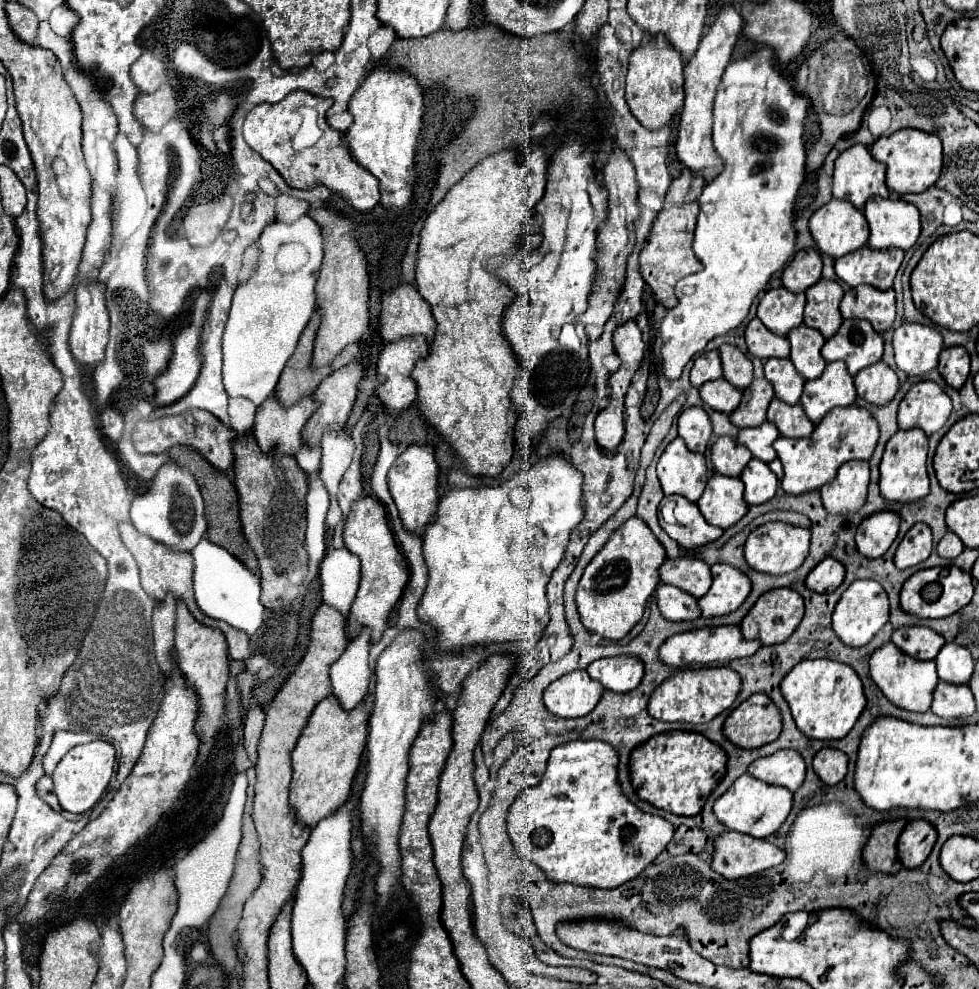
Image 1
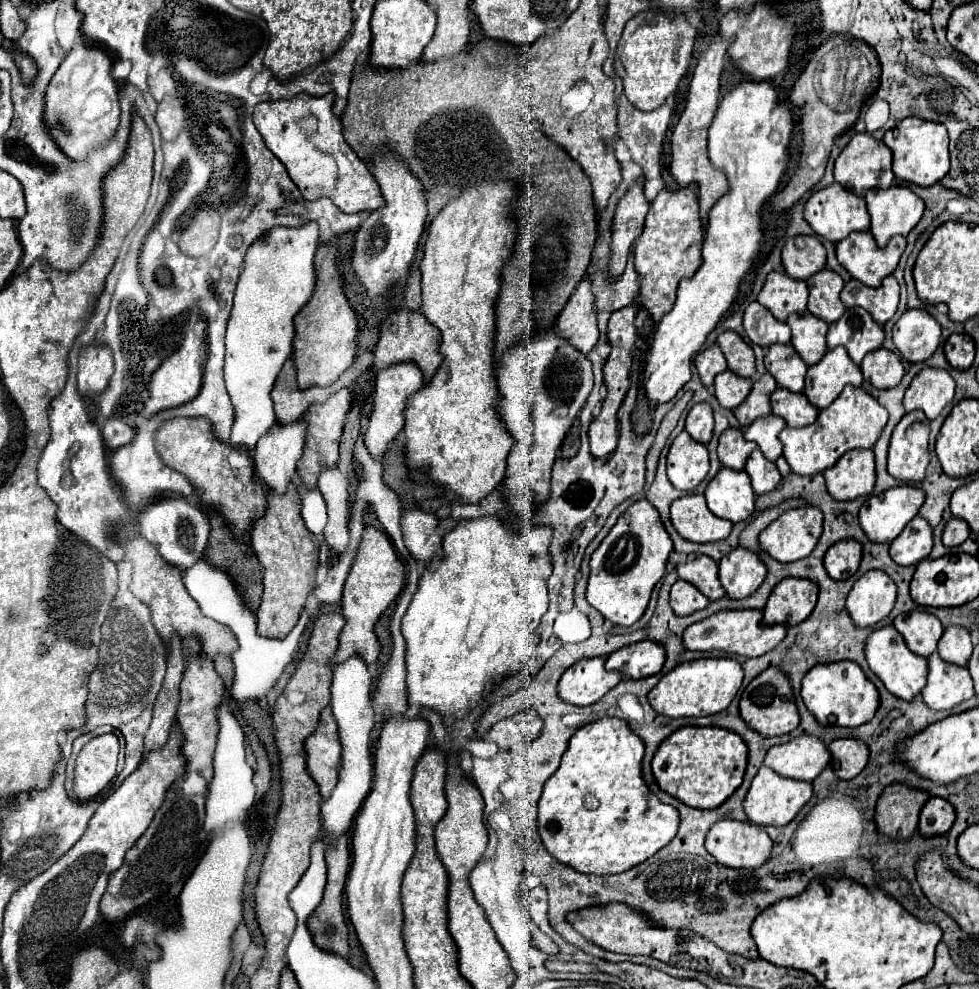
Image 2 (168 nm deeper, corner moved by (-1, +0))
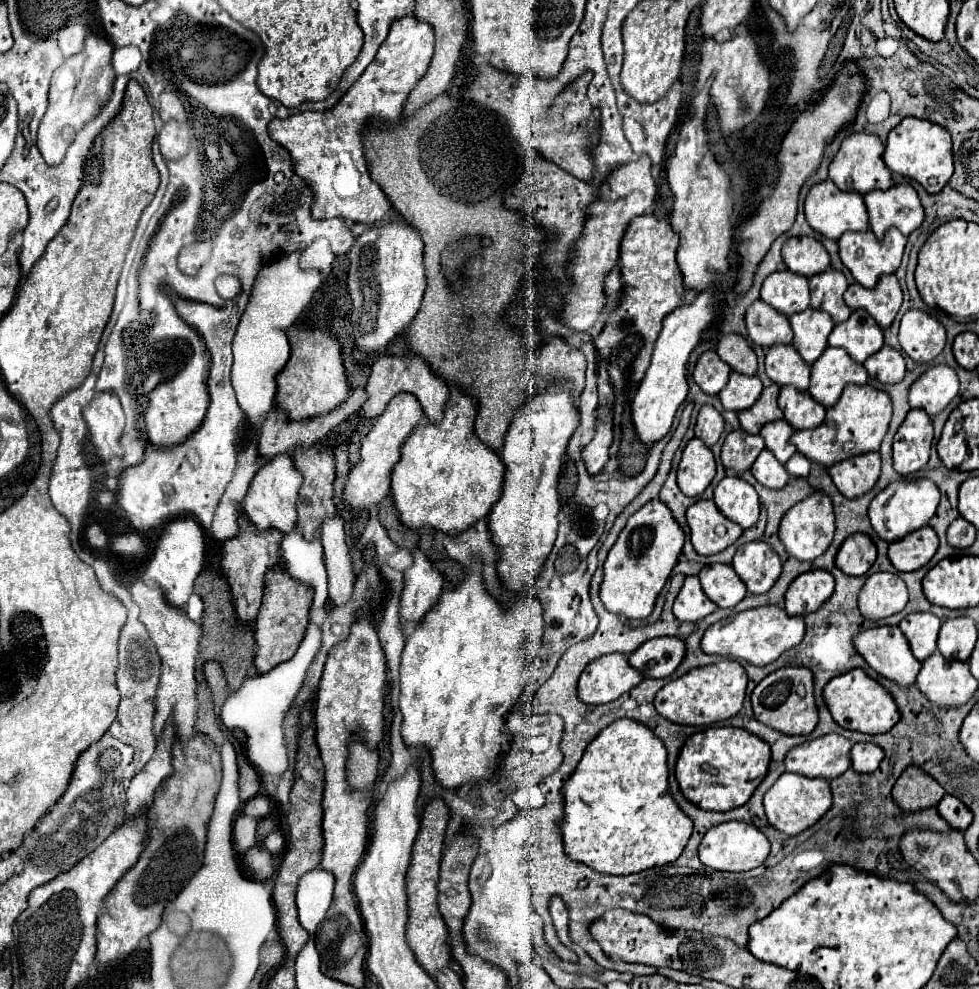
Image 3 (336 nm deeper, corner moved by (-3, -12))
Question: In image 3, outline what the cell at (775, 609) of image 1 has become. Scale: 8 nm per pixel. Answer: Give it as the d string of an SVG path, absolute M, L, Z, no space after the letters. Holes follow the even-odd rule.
M813 569L799 575L785 593L785 609L789 615L807 615L817 611L833 593L835 579L825 569Z

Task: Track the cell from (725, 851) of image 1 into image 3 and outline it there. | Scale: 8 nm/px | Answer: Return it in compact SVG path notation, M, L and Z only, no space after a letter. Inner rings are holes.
M725 821L725 823L719 823L711 829L707 829L707 833L699 845L699 859L703 865L717 869L717 871L751 871L765 863L769 849L771 849L771 845L769 845L767 837L751 823Z

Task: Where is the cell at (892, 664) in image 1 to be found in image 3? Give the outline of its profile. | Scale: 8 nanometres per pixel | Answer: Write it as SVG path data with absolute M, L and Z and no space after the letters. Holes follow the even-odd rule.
M871 627L853 637L857 653L883 677L907 687L915 681L921 661L909 649L909 643L899 627Z

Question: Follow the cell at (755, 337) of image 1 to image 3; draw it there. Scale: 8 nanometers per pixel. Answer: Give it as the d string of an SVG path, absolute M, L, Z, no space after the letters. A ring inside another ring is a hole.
M761 299L747 307L745 323L749 337L761 347L771 347L777 343L789 345L793 339L789 319Z

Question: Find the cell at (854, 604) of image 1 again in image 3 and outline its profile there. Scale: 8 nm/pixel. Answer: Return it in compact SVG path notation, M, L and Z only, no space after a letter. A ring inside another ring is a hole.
M879 571L867 577L859 593L859 609L863 617L877 621L903 611L907 599L909 593L905 581L899 579L895 573Z

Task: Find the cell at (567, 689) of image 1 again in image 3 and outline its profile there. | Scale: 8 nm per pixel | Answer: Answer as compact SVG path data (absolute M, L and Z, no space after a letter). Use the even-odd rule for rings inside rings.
M621 653L603 655L591 661L579 679L579 699L583 703L609 703L619 699L643 681L643 675L629 665Z

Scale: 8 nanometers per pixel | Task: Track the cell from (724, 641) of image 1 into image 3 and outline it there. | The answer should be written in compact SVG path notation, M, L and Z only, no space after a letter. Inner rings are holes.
M761 605L757 609L741 611L711 625L701 641L701 649L709 655L731 659L745 659L751 665L769 665L781 653L801 643L805 635L805 619L801 615L787 615L781 605Z

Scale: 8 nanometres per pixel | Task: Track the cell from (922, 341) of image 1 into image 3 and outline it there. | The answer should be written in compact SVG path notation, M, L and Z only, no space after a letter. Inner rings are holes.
M909 309L901 317L899 343L903 351L919 363L935 359L945 347L945 327L921 309Z

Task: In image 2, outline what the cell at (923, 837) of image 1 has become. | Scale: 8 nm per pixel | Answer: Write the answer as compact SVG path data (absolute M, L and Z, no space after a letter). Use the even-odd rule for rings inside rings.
M931 797L921 809L919 833L923 837L945 835L947 829L951 829L953 821L955 821L955 811L951 809L951 805L947 805L947 801L939 797Z

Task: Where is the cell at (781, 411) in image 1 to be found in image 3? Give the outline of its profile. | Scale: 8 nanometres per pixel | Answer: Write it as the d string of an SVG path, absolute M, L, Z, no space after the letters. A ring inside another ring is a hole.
M791 385L781 387L779 405L785 413L785 419L795 429L815 429L825 419L825 407L821 407L809 391L799 391Z

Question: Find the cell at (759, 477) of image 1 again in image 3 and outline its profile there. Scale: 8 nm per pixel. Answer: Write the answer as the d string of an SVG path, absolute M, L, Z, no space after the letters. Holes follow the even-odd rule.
M763 449L763 453L753 463L751 473L755 475L755 479L761 485L765 485L769 489L781 489L781 485L787 485L789 479L791 479L785 465L781 465L769 449Z

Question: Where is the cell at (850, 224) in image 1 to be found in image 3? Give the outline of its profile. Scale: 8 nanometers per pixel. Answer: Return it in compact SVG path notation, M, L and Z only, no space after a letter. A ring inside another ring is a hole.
M831 179L815 183L805 197L805 217L807 223L823 237L837 241L845 231L867 231L867 209L863 205L863 195L857 191L841 191Z

